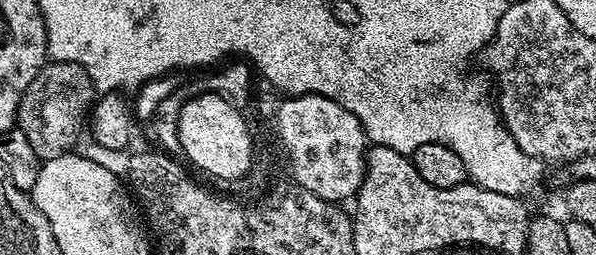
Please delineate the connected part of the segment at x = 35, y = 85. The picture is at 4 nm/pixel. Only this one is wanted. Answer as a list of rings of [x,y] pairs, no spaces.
[[[49,61],[30,80],[30,88],[20,101],[16,113],[16,126],[30,140],[34,152],[44,162],[69,153],[76,142],[76,133],[80,125],[85,125],[94,105],[94,91],[90,76],[78,64],[73,62]]]

